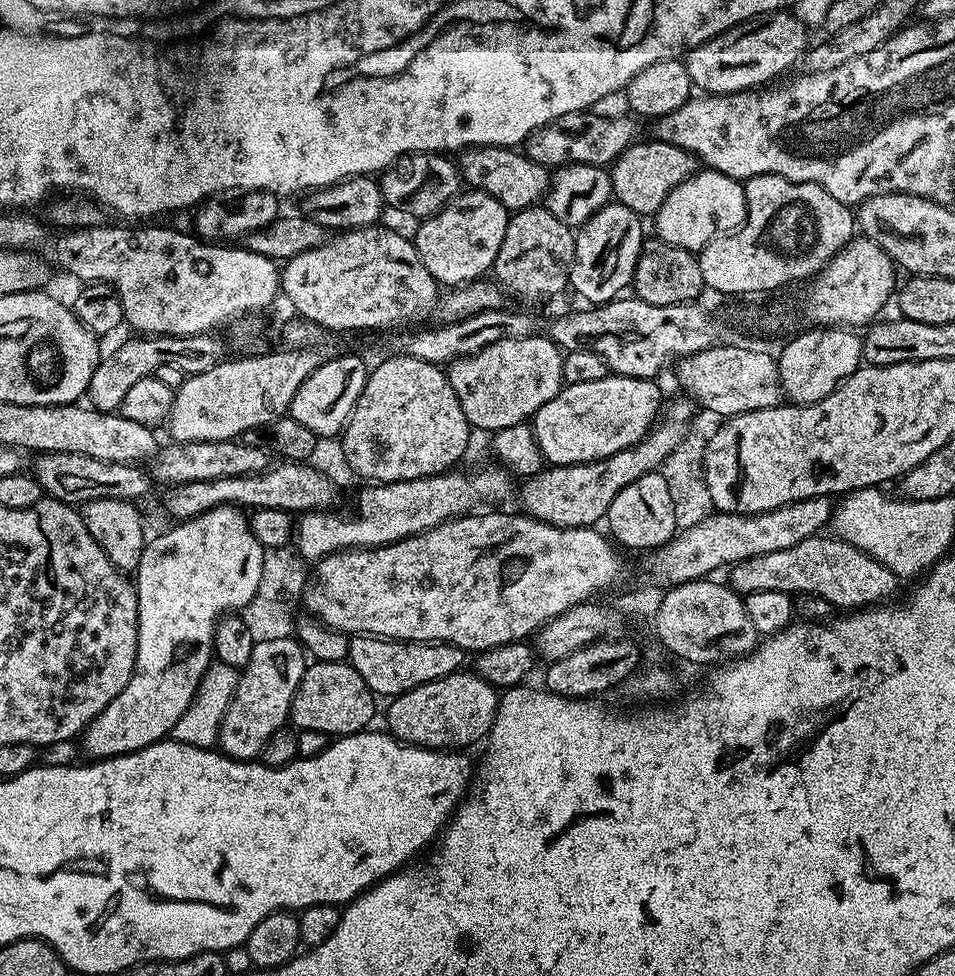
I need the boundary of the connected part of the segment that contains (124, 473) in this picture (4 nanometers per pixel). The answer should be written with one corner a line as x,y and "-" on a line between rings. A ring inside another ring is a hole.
46,452
39,460
40,465
34,469
36,481
51,499
61,500
64,504
83,506
98,498
140,502
154,487
151,475
143,467
134,464
102,462
98,458
86,458
82,454
69,452

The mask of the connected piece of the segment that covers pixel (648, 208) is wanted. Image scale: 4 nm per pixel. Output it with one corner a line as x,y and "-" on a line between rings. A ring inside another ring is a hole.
655,138
641,139
631,144
622,155
610,165
612,178
612,194
615,203
634,210
641,218
655,217
656,211
662,206
666,194
674,190
686,178
698,171
698,161
691,152
682,150
670,142
662,142

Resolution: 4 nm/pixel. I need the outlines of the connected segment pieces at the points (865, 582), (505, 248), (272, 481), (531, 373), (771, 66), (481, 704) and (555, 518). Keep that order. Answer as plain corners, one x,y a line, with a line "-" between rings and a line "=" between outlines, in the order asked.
817,534
774,554
758,554
731,565
727,583
741,596
758,590
778,590
802,596
821,596
833,609
859,610
887,601
896,592
898,578
882,562
832,534
=
533,206
530,208
521,208
519,210
513,211
508,217
508,225
506,226
506,238
502,238
502,250
498,250
498,258
494,265
494,280
495,283
499,284
501,289
509,297
512,296
525,296
528,300
548,300
551,296
556,296
559,294
563,288
567,289
569,287
568,275
572,269
572,263
576,257
576,237
574,235
573,229
566,227
562,222
558,222
558,218
554,218
554,214
548,212
547,207
544,206
=
286,462
282,466
282,468
276,469
273,467
263,474
255,476
235,476
234,478
173,487
171,489
172,497
168,500
168,512
172,516
177,516
177,521
185,522
225,506
235,506
241,510
269,508
270,510
282,510
289,514
303,514
328,510
333,507
334,487
329,478
316,472
304,462
=
547,335
510,338
473,356
453,360
446,375
469,425
495,434
531,421
539,408
559,394
564,384
564,356
=
791,11
768,12
765,16
756,16
753,20
746,20
742,24
726,30
720,36
707,40
702,46
692,49
686,56
688,73
693,85
704,94
756,90
780,78
775,78
775,76
782,75
787,68
792,68
795,64
797,67
798,61
810,47
808,35
810,35
809,29
=
472,670
426,682
400,696
391,697
387,731
405,744
437,750
468,750
492,731
498,703
497,689
=
691,399
672,400
663,405
662,415
653,424
652,429
634,446
618,454
610,454
601,460
585,464
557,464
545,467
527,477
519,485
519,507
535,520
546,522
559,528
590,528
607,517
610,502
618,498
619,492
630,482
638,482
646,474
660,470
667,456
679,447
687,438
692,418
697,412
697,405

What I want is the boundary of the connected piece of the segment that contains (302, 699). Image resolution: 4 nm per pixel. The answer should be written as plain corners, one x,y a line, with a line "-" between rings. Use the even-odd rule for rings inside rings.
318,660
304,669
304,677
292,699
290,720
300,732
314,730
329,738
352,736
371,725
368,723
376,712
375,702
374,693
351,664

